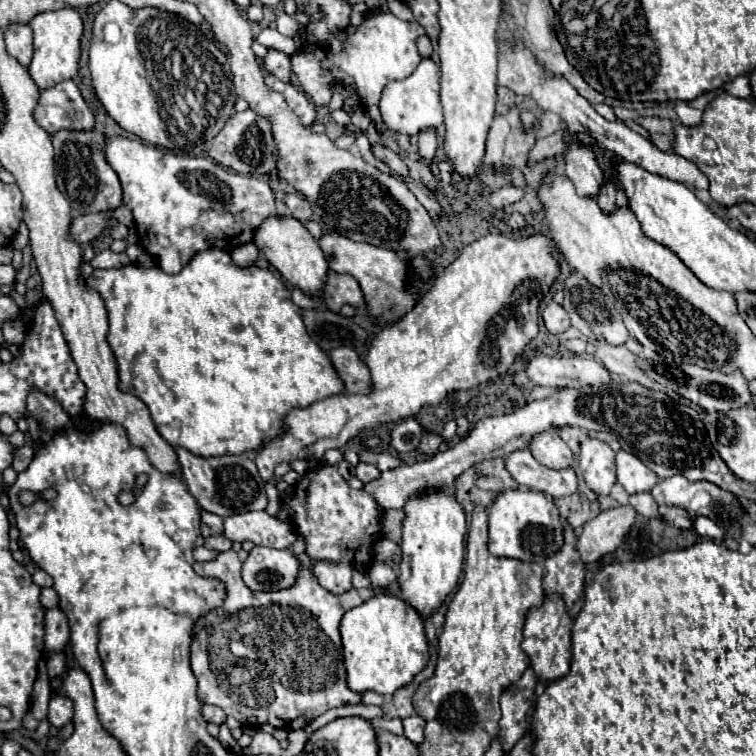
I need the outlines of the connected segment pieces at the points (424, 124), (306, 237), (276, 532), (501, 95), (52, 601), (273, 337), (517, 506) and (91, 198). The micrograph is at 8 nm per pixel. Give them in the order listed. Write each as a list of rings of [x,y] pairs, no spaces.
[[[422,58],[422,62],[418,64],[418,68],[400,82],[392,82],[390,86],[386,86],[382,100],[380,100],[380,112],[382,118],[386,122],[386,126],[396,132],[396,134],[418,134],[426,128],[440,128],[442,126],[442,104],[440,104],[440,68],[432,58]]]
[[[270,216],[254,230],[252,242],[286,282],[298,286],[308,296],[318,296],[318,290],[322,290],[322,282],[326,282],[328,262],[318,246],[318,240],[312,238],[312,234],[304,228],[300,220],[292,216]]]
[[[242,512],[224,520],[224,536],[232,542],[250,540],[256,546],[290,548],[298,540],[294,524],[282,522],[268,512]]]
[[[500,86],[498,88],[498,102],[496,102],[496,112],[498,114],[506,114],[516,102],[516,94],[510,90],[510,88],[504,88]]]
[[[42,588],[42,594],[40,594],[40,602],[42,606],[46,608],[54,608],[58,604],[58,594],[54,588]]]
[[[208,248],[204,252],[198,252],[178,274],[166,274],[162,268],[142,268],[134,264],[114,268],[114,270],[94,270],[92,276],[88,278],[88,284],[96,288],[106,302],[108,320],[110,320],[108,342],[116,354],[118,372],[120,372],[120,388],[142,398],[142,402],[146,402],[146,406],[150,408],[152,420],[156,424],[156,430],[170,446],[182,446],[196,456],[224,456],[224,454],[242,454],[250,450],[258,452],[266,442],[284,434],[286,430],[284,418],[290,410],[308,408],[310,404],[322,398],[344,392],[344,382],[334,370],[328,354],[306,332],[306,326],[302,320],[302,308],[298,308],[292,302],[290,290],[286,288],[284,280],[268,268],[262,270],[258,266],[252,266],[252,268],[236,266],[226,250]]]
[[[504,490],[488,508],[488,550],[500,558],[544,562],[562,548],[562,520],[554,500],[542,492]]]
[[[92,130],[86,132],[58,132],[52,136],[56,150],[56,184],[64,198],[70,202],[72,212],[90,214],[98,210],[116,210],[122,206],[122,188],[118,174],[104,160],[104,136]]]

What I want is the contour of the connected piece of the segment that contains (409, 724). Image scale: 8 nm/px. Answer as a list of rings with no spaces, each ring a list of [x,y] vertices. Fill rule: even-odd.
[[[416,714],[414,716],[408,716],[408,718],[402,718],[402,726],[404,726],[404,736],[414,742],[414,744],[422,744],[422,718],[418,718]]]

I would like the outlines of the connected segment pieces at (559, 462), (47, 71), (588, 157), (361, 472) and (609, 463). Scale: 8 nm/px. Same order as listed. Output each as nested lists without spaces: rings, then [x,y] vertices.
[[[554,430],[534,434],[528,446],[534,458],[546,468],[560,470],[572,466],[572,450]]]
[[[62,8],[52,12],[36,14],[30,20],[34,30],[34,54],[28,66],[30,78],[38,84],[40,90],[56,86],[62,80],[70,80],[78,74],[78,58],[80,58],[80,38],[82,38],[82,18],[74,8]]]
[[[568,144],[566,176],[576,186],[578,196],[598,198],[598,190],[604,184],[604,172],[600,170],[594,152],[588,146]]]
[[[360,462],[360,464],[356,466],[356,478],[362,480],[364,484],[366,484],[366,482],[372,482],[372,480],[380,478],[380,470],[378,470],[376,466],[372,466],[372,464]]]
[[[594,434],[584,436],[580,442],[578,464],[582,468],[584,480],[590,490],[596,494],[610,494],[610,488],[616,482],[616,452]]]

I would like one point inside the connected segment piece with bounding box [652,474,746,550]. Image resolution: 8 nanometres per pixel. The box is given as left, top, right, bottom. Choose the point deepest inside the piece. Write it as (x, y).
(702, 498)

